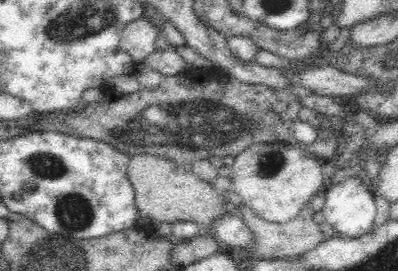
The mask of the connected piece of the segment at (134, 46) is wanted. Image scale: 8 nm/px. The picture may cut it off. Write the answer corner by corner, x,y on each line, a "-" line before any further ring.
135,19
125,25
125,31
121,35
121,51
129,53
133,63
143,63
155,49
157,45
159,31
153,27
151,21
147,19

